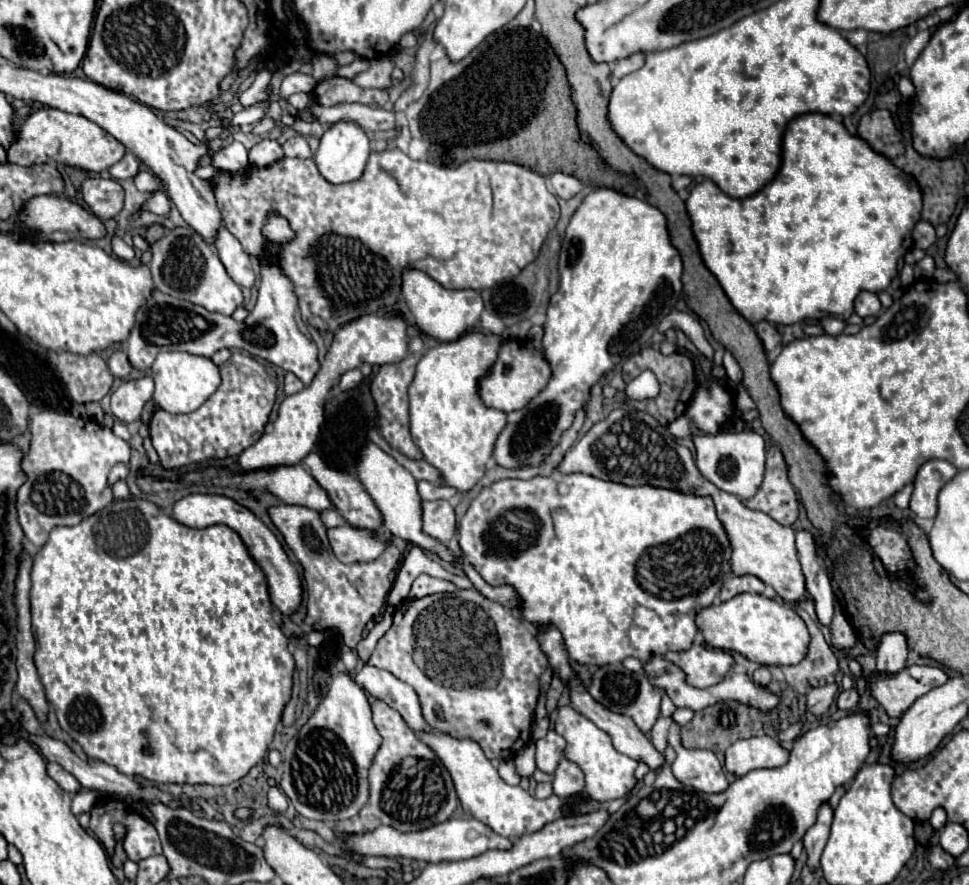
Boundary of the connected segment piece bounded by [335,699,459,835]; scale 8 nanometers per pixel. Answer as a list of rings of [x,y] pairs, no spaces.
[[[371,699],[371,711],[383,743],[369,767],[369,799],[355,817],[335,823],[335,833],[363,835],[381,825],[389,825],[401,833],[413,833],[447,821],[455,813],[459,799],[445,765],[427,745],[417,739],[403,717],[385,701]]]

